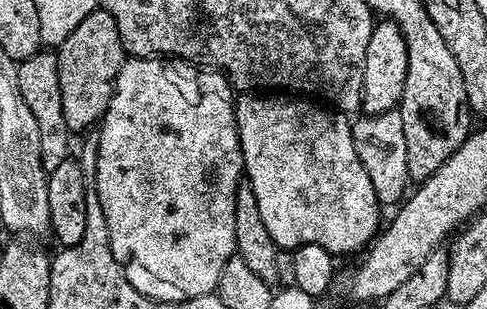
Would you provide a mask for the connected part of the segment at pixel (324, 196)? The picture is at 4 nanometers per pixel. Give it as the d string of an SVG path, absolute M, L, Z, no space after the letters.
M256 91L238 95L233 109L241 157L245 160L243 172L255 190L263 226L267 226L267 234L271 234L278 249L292 250L301 244L314 244L334 254L360 253L378 235L382 209L375 186L371 186L359 154L355 154L353 126L346 113L297 94L258 94Z

